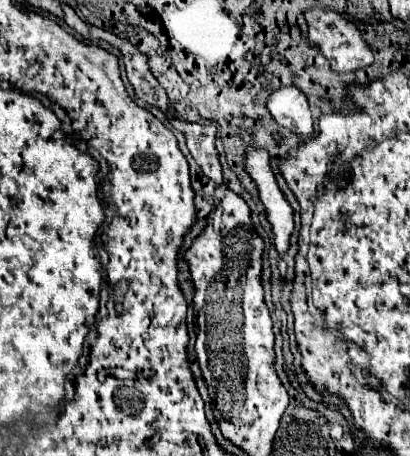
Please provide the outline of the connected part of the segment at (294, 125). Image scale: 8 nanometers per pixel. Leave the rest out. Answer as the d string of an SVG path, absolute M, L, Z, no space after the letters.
M281 86L279 90L273 90L267 98L267 110L283 128L301 136L313 134L311 110L305 94L299 88Z

